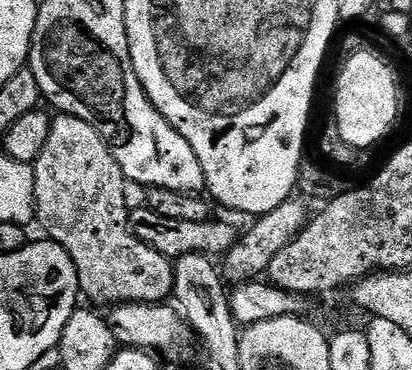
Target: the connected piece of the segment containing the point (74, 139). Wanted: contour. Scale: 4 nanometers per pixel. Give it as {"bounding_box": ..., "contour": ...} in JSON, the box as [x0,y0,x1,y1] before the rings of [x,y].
{"bounding_box":[33,114,174,306],"contour":[[[57,114],[52,117],[53,125],[51,126],[51,134],[47,134],[47,143],[43,146],[43,154],[39,154],[39,158],[33,166],[35,174],[35,213],[36,223],[41,223],[41,228],[46,237],[54,240],[59,246],[63,246],[63,250],[67,250],[67,254],[71,258],[71,262],[75,262],[75,270],[79,278],[79,286],[81,287],[80,295],[85,296],[94,305],[105,304],[104,306],[112,306],[114,304],[160,304],[168,301],[173,295],[173,265],[174,261],[169,260],[163,254],[159,254],[153,248],[147,246],[139,238],[135,238],[135,234],[129,225],[129,213],[131,204],[125,201],[125,187],[127,181],[123,170],[119,166],[119,162],[115,162],[115,158],[111,154],[108,144],[101,135],[98,134],[91,126],[87,126],[87,122],[83,122],[83,118],[71,116],[68,114]]]}

